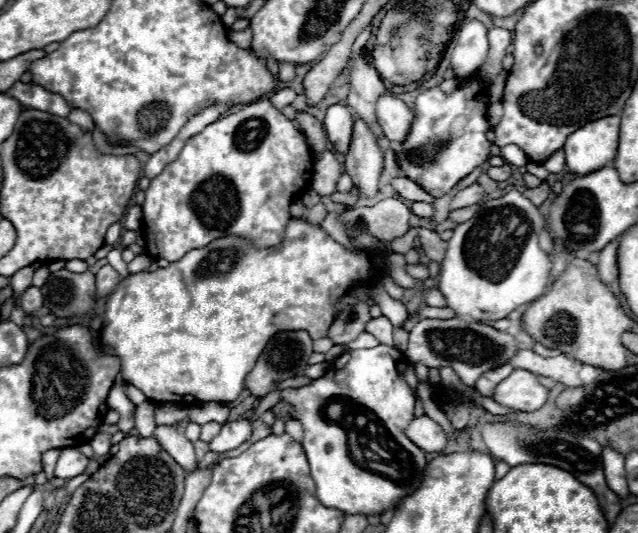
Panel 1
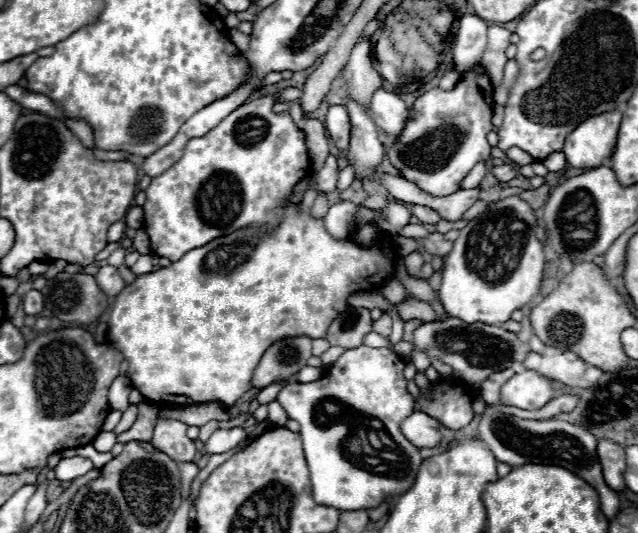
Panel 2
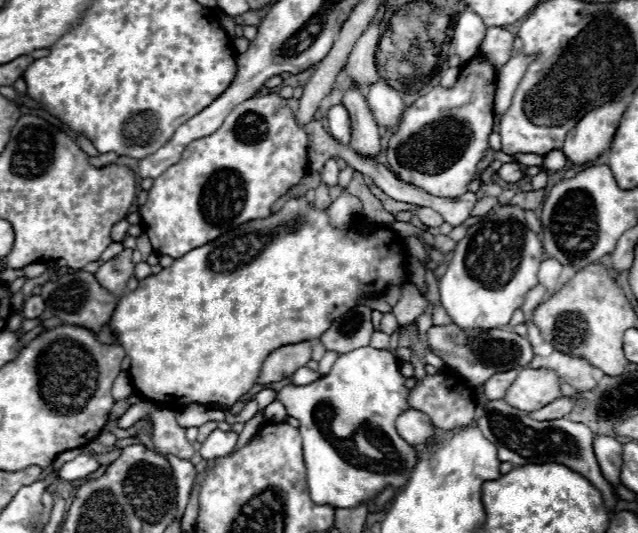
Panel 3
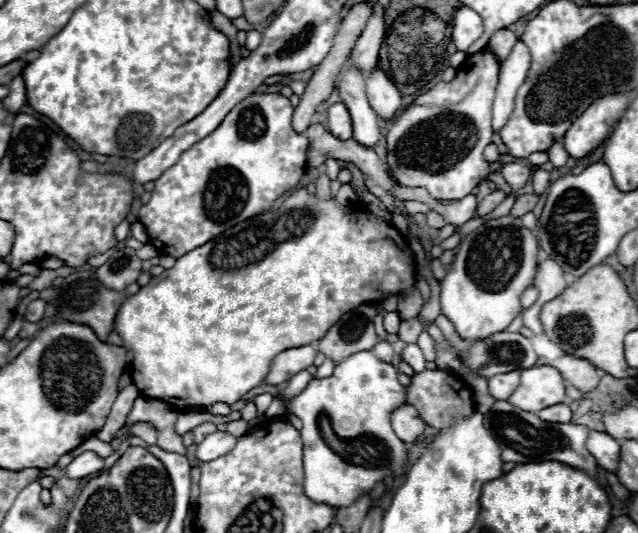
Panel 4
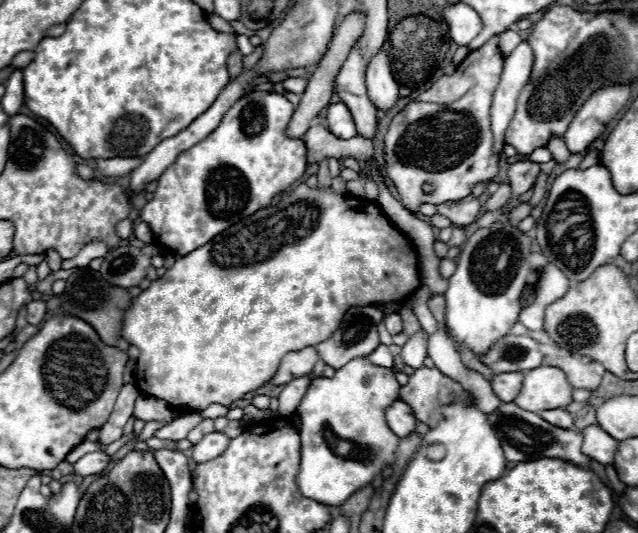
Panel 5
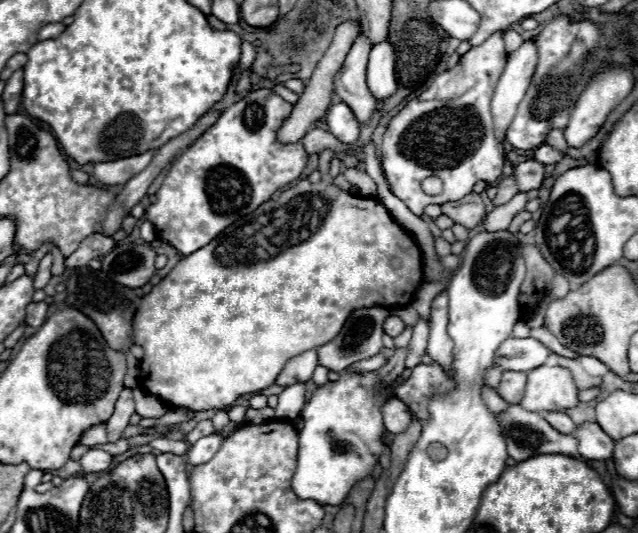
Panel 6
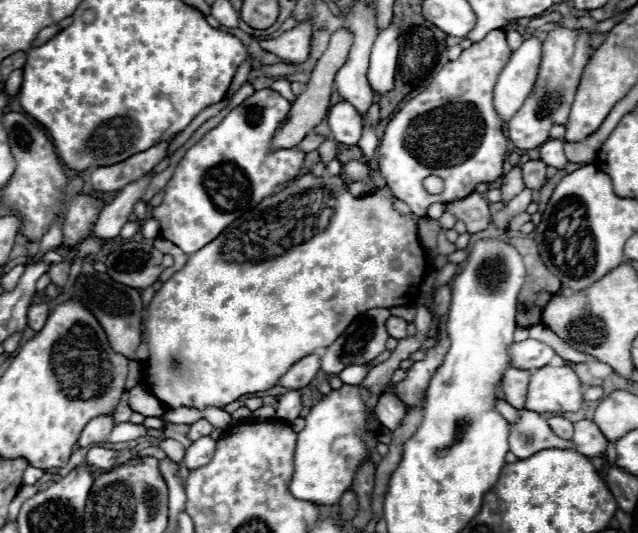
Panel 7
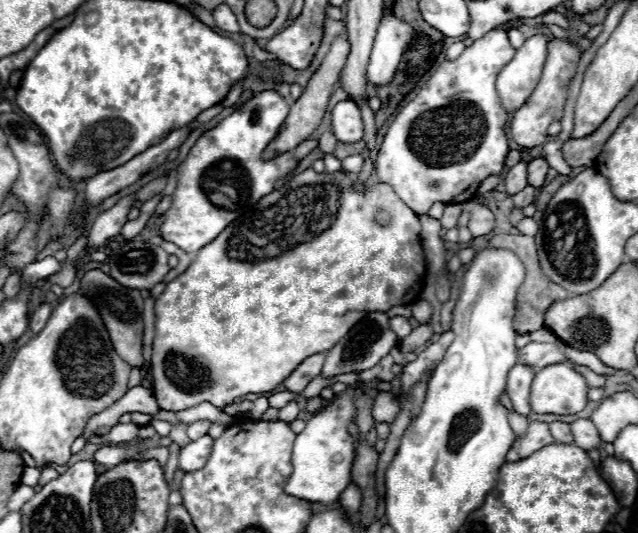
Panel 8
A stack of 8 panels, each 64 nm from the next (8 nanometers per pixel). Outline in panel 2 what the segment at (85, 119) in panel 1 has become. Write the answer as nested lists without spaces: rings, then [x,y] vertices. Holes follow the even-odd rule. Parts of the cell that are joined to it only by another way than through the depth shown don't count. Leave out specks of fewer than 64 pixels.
[[[66,118],[65,123],[86,148],[91,150],[95,148],[92,129],[86,124],[86,122],[83,120]]]

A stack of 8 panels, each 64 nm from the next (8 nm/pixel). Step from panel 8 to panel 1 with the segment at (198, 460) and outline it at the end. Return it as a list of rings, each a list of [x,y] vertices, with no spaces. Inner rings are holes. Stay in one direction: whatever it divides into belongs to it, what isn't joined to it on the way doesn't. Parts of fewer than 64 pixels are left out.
[[[236,420],[236,422],[226,422],[222,430],[208,442],[212,452],[228,452],[244,444],[252,434],[250,422],[248,420]]]

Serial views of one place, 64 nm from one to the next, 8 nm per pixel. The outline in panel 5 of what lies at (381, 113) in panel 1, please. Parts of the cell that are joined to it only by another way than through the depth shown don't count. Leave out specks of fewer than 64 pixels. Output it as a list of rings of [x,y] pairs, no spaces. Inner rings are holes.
[[[380,48],[368,62],[366,88],[378,110],[388,112],[398,100],[398,84],[392,76],[392,62],[384,48]]]

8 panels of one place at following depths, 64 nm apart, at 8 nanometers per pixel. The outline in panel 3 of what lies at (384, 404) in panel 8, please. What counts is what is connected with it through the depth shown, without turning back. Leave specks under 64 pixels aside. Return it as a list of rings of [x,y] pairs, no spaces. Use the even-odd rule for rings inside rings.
[[[408,408],[396,418],[396,432],[408,444],[424,444],[432,436],[434,426],[432,422],[428,422],[428,418],[424,418],[424,414]]]

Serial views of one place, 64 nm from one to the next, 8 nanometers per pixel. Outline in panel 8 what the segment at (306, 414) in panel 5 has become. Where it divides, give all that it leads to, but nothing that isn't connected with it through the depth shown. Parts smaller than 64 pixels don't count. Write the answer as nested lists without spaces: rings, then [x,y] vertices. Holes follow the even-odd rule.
[[[352,388],[344,390],[334,398],[330,406],[324,406],[318,414],[314,414],[306,428],[296,436],[292,448],[292,474],[284,486],[284,492],[308,502],[334,504],[344,488],[350,484],[350,468],[354,458],[352,436],[346,432],[346,424],[354,418],[354,402]]]

